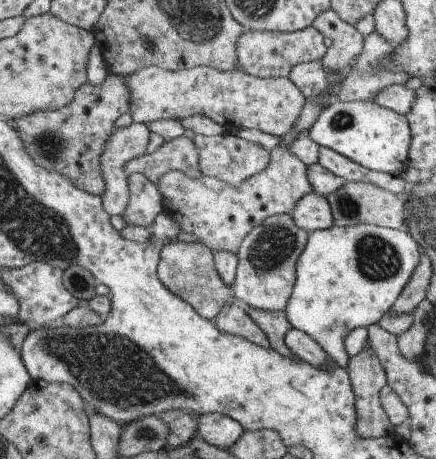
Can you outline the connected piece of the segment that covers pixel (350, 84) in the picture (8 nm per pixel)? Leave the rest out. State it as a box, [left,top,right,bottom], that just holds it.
[337,30,407,101]

